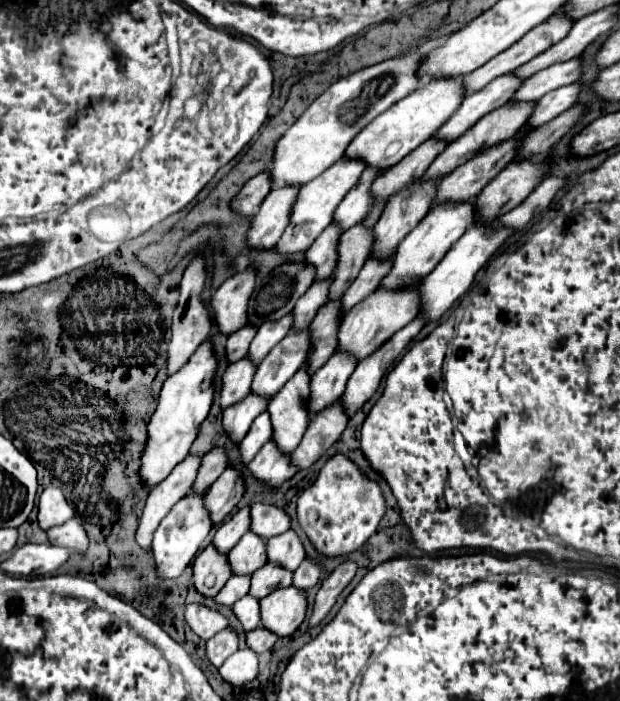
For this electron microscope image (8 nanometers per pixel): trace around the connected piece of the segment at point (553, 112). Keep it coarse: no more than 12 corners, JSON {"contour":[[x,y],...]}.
{"contour":[[579,83],[559,87],[535,103],[531,129],[571,109]]}

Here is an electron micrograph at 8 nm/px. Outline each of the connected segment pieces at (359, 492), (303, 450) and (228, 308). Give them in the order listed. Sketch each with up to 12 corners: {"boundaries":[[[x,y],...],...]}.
{"boundaries":[[[341,453],[297,499],[315,551],[349,555],[375,533],[385,499]],[[341,401],[315,415],[291,453],[297,471],[309,469],[341,437]],[[255,271],[227,279],[211,297],[219,333],[247,325]]]}

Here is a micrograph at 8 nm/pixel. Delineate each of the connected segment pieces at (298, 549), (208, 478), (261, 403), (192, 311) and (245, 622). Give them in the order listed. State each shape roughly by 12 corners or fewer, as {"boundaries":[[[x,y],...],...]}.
{"boundaries":[[[291,529],[267,541],[267,561],[295,571],[305,549]],[[209,451],[197,471],[189,493],[203,495],[223,473],[227,455]],[[249,393],[223,411],[223,431],[235,445],[267,399]],[[205,265],[185,269],[171,319],[167,375],[187,365],[207,339],[209,311],[201,301]],[[245,595],[233,605],[245,633],[261,623],[259,599]]]}

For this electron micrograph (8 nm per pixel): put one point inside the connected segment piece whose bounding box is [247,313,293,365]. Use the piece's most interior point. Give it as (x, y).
(268, 335)

